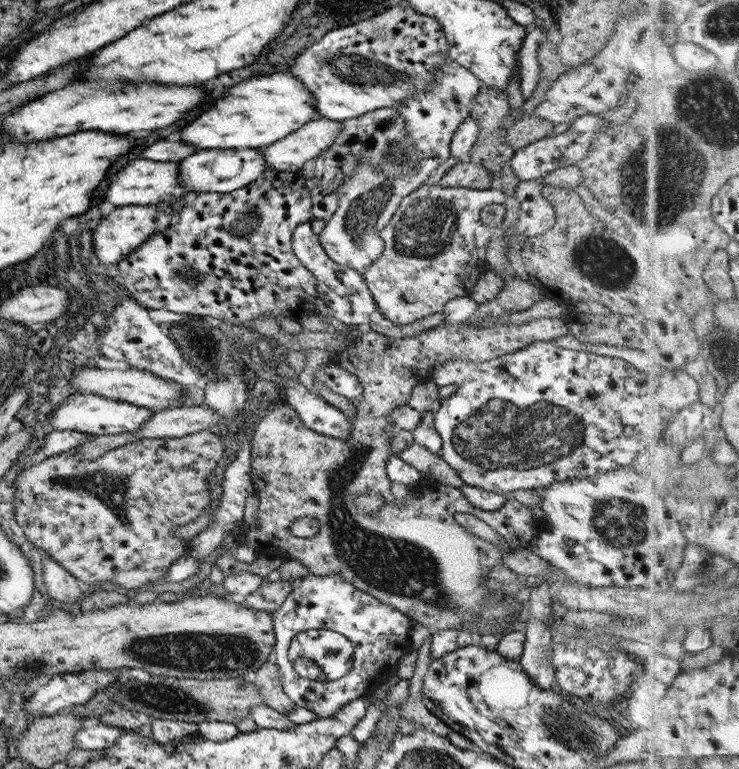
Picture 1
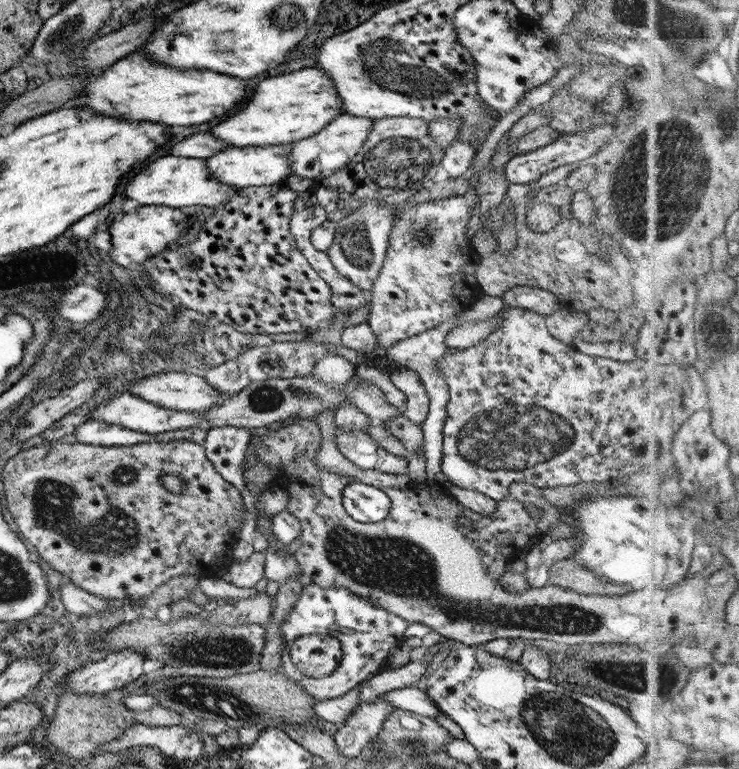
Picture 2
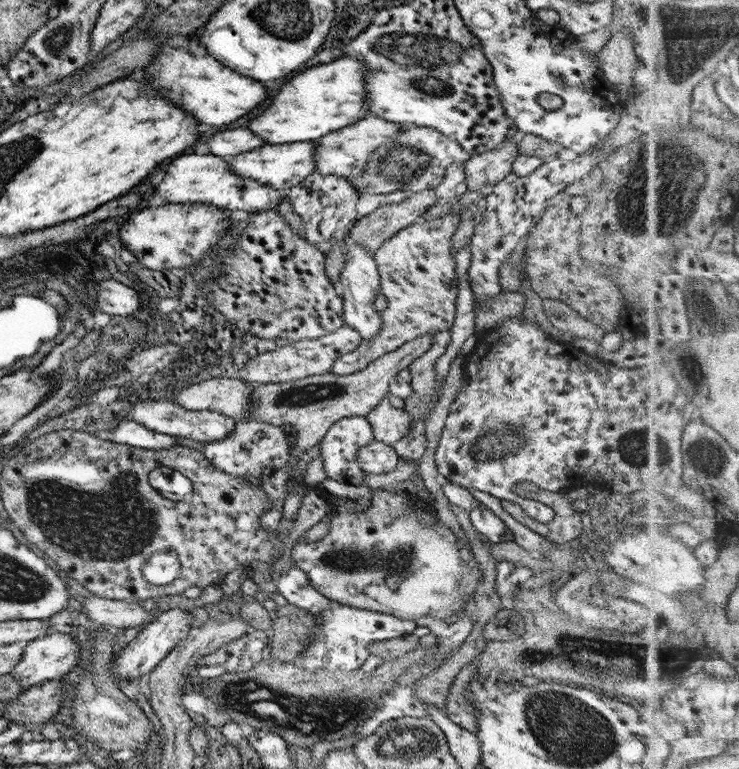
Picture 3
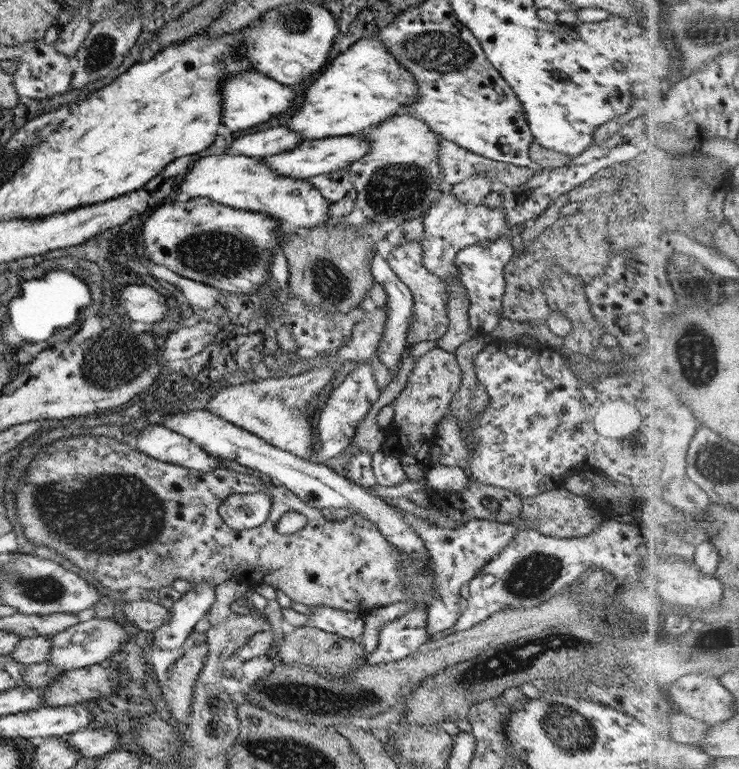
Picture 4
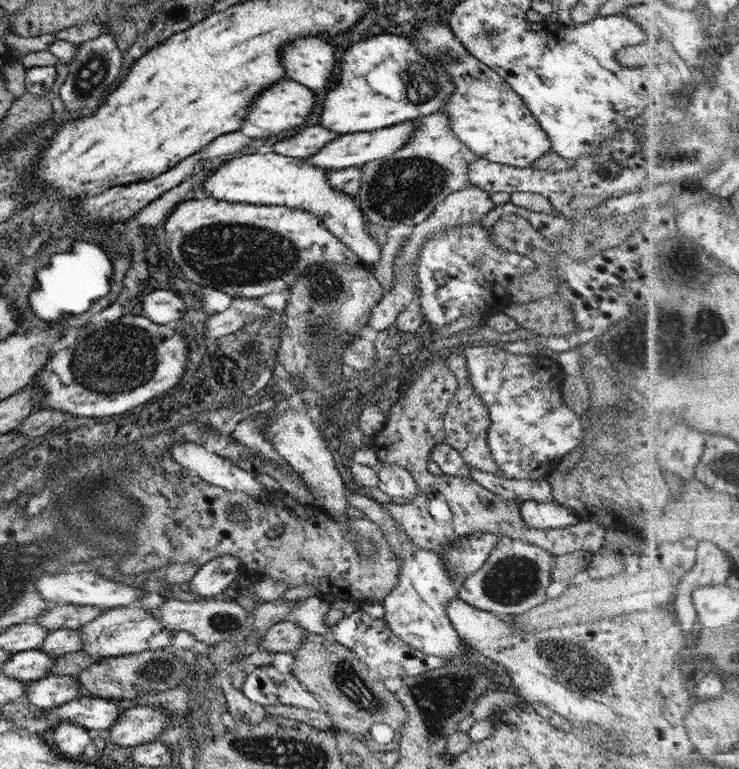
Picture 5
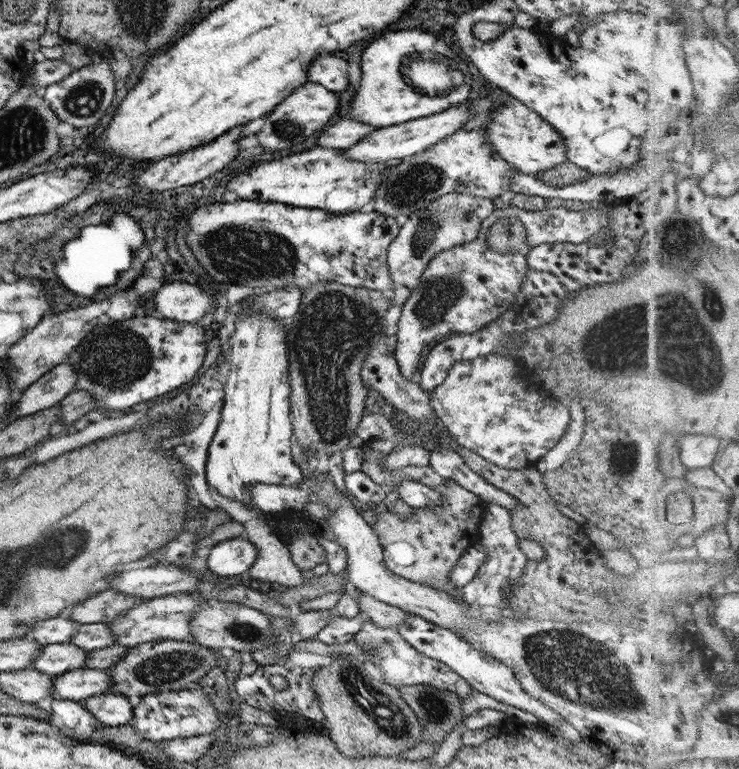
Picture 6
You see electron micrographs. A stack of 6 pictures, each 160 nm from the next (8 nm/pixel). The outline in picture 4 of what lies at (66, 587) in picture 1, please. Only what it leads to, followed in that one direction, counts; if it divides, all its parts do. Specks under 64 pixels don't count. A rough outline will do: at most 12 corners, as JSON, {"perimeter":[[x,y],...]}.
{"perimeter":[[148,601],[122,603],[122,615],[152,632],[170,618],[170,609]]}

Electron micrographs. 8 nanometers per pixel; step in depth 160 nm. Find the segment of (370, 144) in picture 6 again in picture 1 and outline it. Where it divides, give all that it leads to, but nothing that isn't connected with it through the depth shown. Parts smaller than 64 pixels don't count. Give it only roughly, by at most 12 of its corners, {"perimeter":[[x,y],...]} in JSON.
{"perimeter":[[260,147],[205,149],[179,162],[193,193],[228,193],[259,178]]}

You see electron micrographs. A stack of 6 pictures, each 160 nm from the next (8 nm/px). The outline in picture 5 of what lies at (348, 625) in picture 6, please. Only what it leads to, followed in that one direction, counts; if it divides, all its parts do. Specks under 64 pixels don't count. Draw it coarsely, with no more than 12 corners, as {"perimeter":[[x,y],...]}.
{"perimeter":[[317,595],[294,601],[285,620],[328,636],[323,623],[331,600]]}

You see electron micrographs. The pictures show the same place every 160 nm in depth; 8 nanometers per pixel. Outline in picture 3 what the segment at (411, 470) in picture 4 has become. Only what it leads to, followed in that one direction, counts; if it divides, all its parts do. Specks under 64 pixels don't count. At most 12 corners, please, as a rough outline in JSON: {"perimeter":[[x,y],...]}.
{"perimeter":[[433,335],[430,348],[407,365],[413,396],[402,410],[411,423],[428,419],[444,383],[432,368],[450,341]]}

